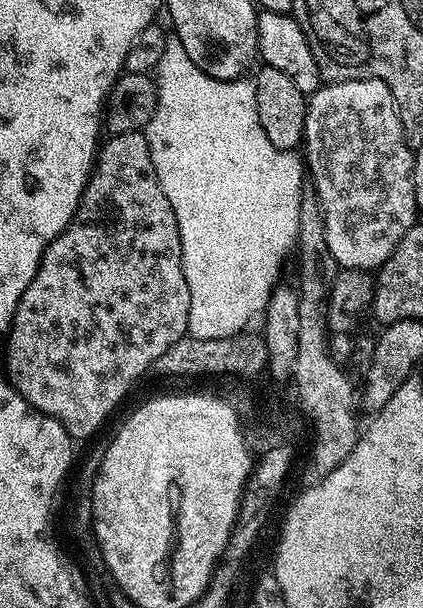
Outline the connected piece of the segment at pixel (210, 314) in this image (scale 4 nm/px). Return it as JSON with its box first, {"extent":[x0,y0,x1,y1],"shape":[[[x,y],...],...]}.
{"extent":[144,38,304,340],"shape":[[[176,38],[169,39],[166,43],[164,58],[160,58],[156,69],[156,83],[158,86],[158,109],[154,112],[149,124],[144,131],[148,150],[152,154],[152,166],[156,170],[156,178],[168,198],[172,202],[172,210],[176,214],[176,222],[180,226],[180,242],[182,243],[182,265],[184,278],[188,282],[190,295],[190,309],[188,310],[189,335],[203,340],[204,338],[224,338],[237,336],[242,328],[253,316],[261,317],[266,310],[266,303],[270,301],[270,294],[279,283],[278,271],[286,260],[286,255],[291,254],[298,238],[300,226],[300,206],[304,199],[302,193],[302,172],[304,173],[304,160],[297,151],[280,152],[272,142],[268,142],[268,134],[264,134],[264,126],[260,126],[260,114],[256,106],[256,86],[250,78],[236,80],[217,80],[192,62],[184,50],[184,46]]]}

